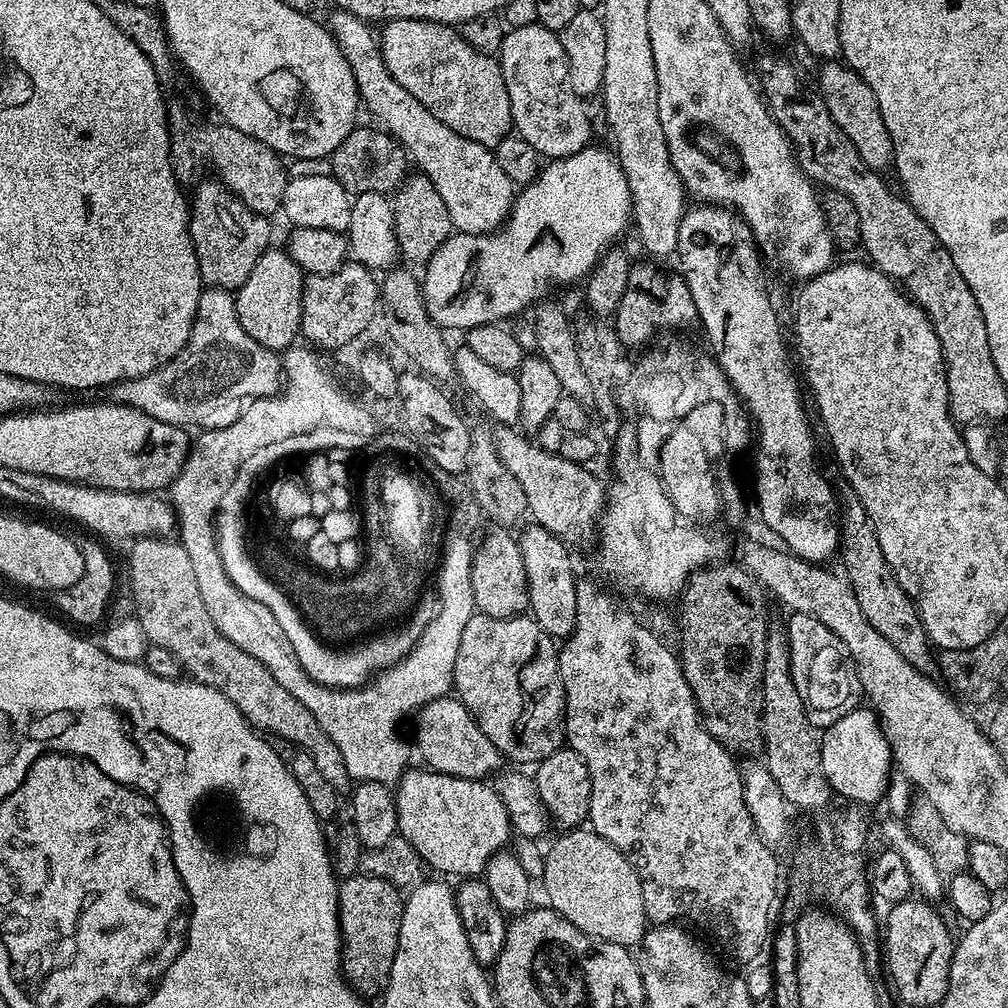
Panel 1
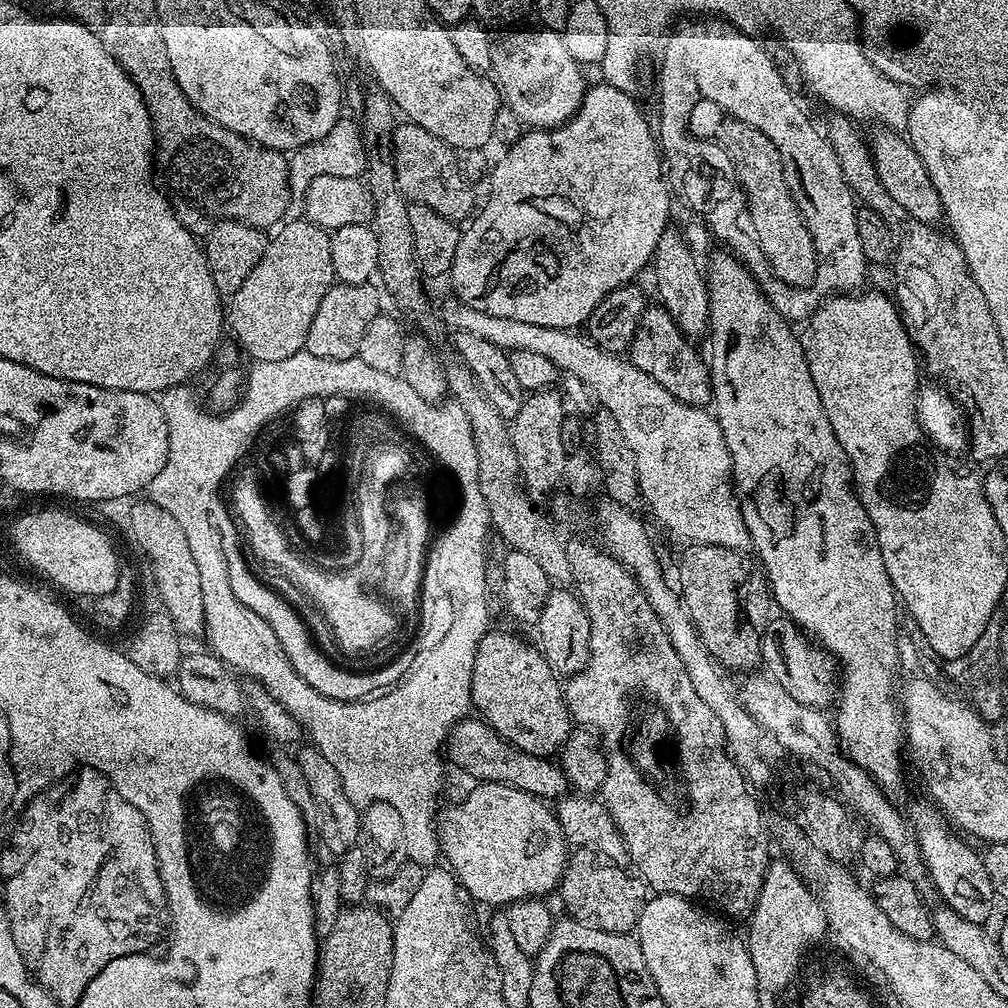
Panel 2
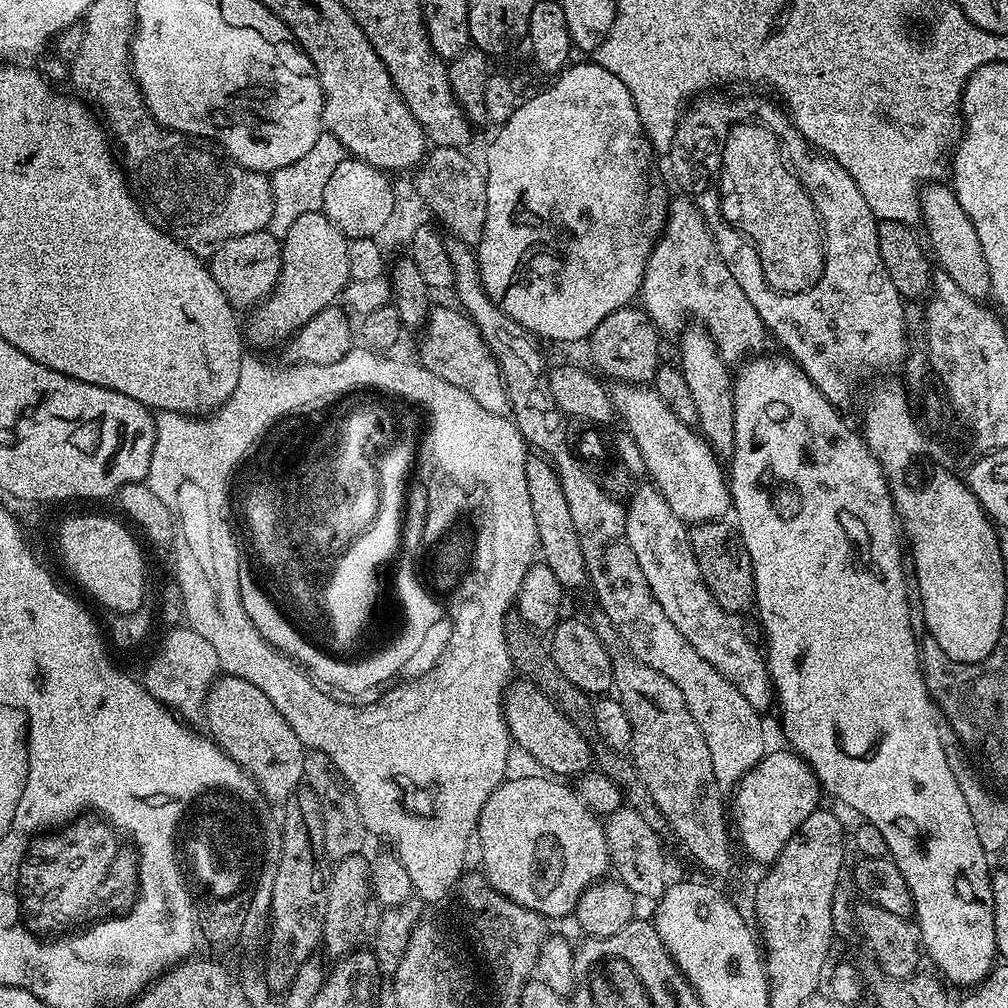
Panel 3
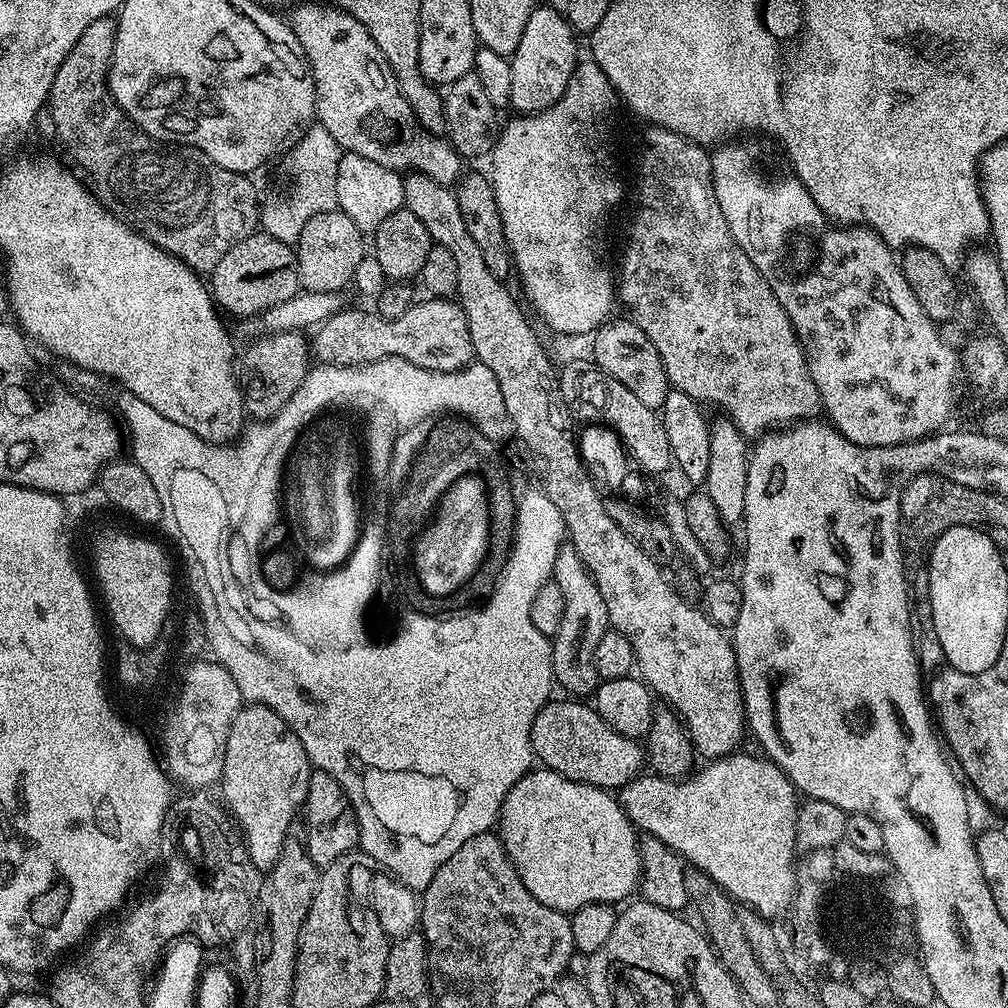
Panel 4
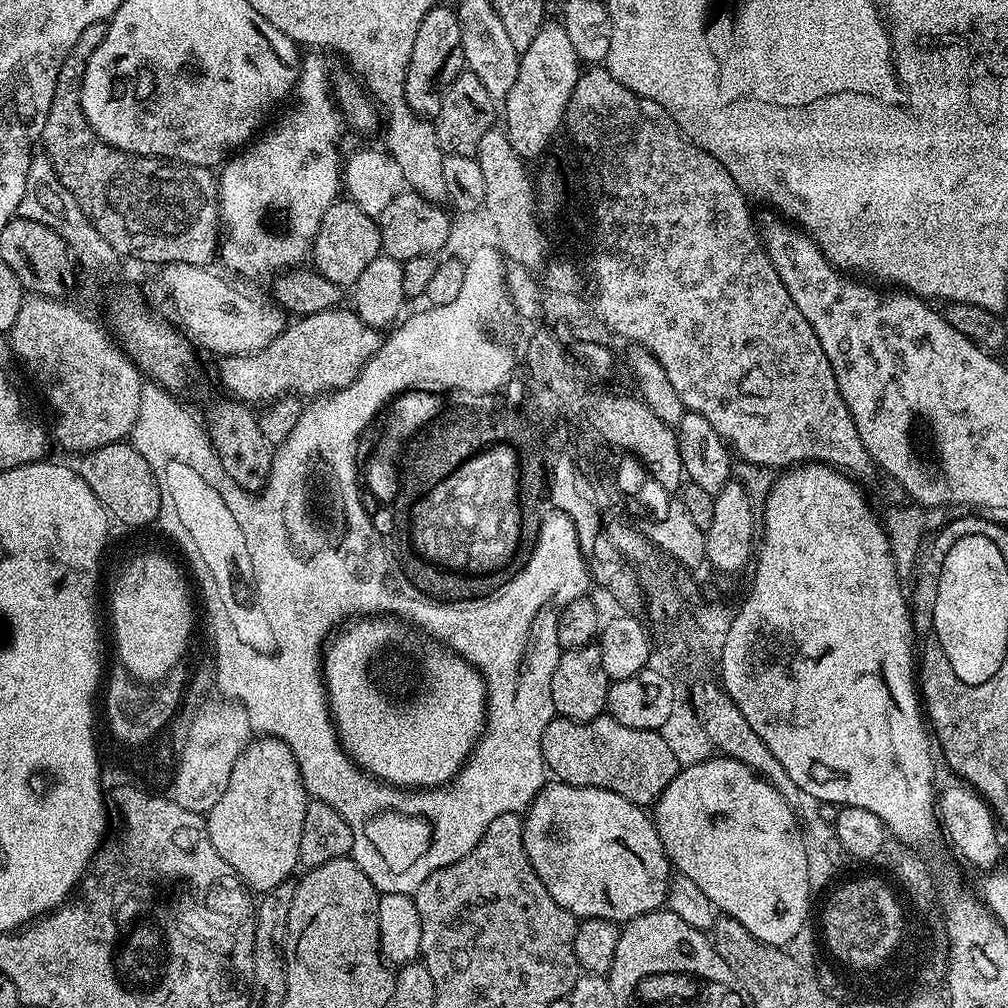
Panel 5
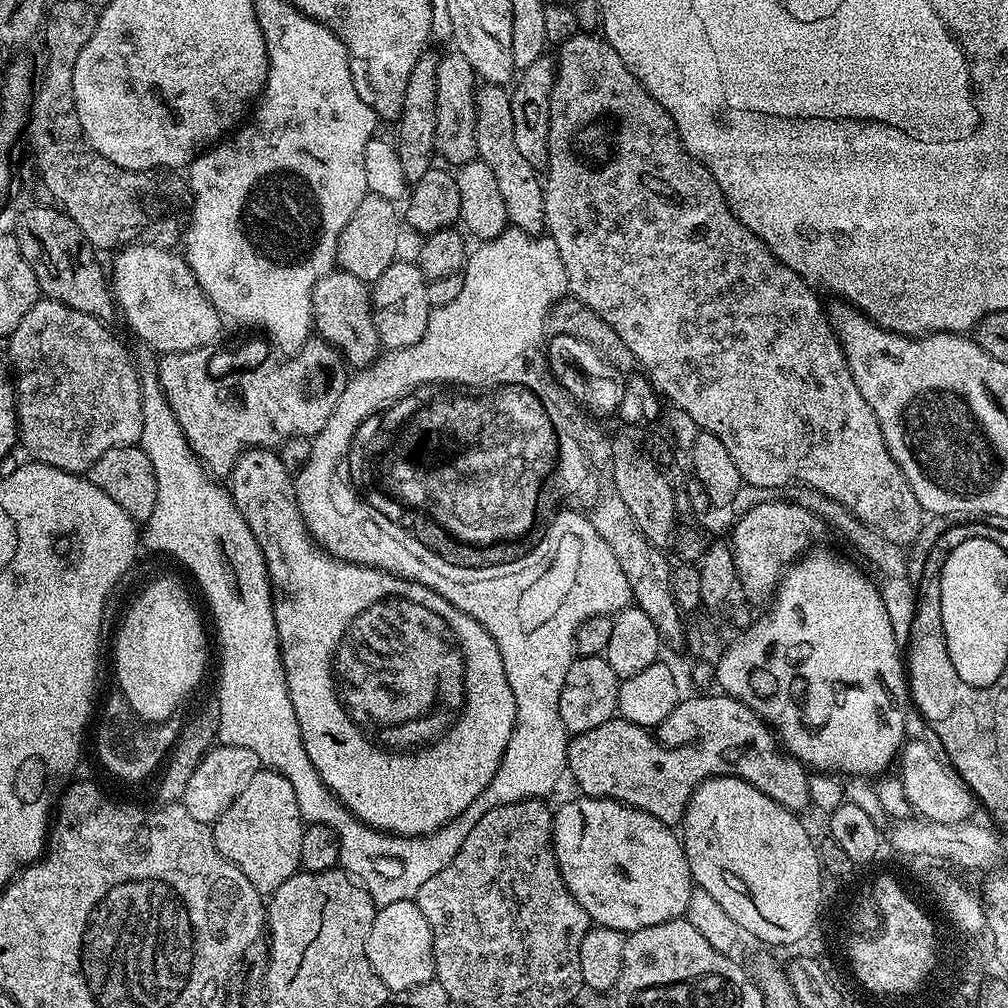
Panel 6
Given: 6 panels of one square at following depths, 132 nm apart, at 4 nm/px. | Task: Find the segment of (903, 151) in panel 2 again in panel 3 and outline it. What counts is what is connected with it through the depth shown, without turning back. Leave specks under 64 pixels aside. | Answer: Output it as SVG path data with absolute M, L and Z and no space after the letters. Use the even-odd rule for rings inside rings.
M944 182L925 183L921 187L919 197L920 220L922 225L924 224L925 232L923 235L939 271L954 278L955 284L964 293L970 294L970 298L981 302L987 301L992 296L990 268L986 266L986 256L982 254L982 244L978 242L974 224L970 222L966 210L962 210L962 202L958 202L956 193Z

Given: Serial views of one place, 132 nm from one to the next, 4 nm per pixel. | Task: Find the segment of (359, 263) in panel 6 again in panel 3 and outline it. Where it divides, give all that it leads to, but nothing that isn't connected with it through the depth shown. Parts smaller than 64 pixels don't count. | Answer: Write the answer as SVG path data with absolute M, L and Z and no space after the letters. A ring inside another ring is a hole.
M323 211L304 214L297 218L289 232L282 239L282 270L274 290L261 304L247 313L246 340L249 345L257 344L260 348L268 348L271 344L280 344L289 339L302 325L310 322L314 314L333 307L341 299L341 293L350 281L350 241L330 218L324 216Z

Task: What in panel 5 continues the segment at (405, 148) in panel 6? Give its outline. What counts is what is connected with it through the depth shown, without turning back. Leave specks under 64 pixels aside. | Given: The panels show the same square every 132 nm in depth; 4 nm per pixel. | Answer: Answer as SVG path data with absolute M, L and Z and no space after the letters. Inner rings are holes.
M437 6L431 8L426 14L426 18L422 18L422 26L418 26L418 35L414 38L414 50L410 54L410 66L406 70L404 97L410 110L414 110L417 116L435 118L442 106L444 92L450 86L450 82L454 82L454 78L465 71L465 68L464 51L462 50L462 26L456 17L455 7Z

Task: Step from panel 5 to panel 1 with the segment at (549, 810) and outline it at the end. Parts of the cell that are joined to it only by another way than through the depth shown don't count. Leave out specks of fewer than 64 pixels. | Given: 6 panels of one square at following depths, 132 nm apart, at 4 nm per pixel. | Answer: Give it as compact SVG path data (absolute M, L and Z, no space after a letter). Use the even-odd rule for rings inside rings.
M409 767L394 788L399 835L414 846L427 867L429 864L445 872L440 873L445 877L479 877L492 855L507 845L508 835L514 832L502 798L484 780L463 780L419 767Z

